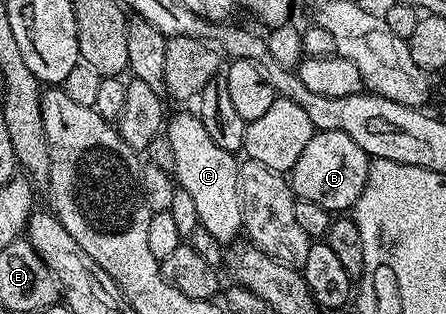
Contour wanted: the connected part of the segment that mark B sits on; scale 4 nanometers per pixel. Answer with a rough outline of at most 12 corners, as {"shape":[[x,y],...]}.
{"shape":[[317,131],[290,171],[298,200],[350,210],[372,158]]}

